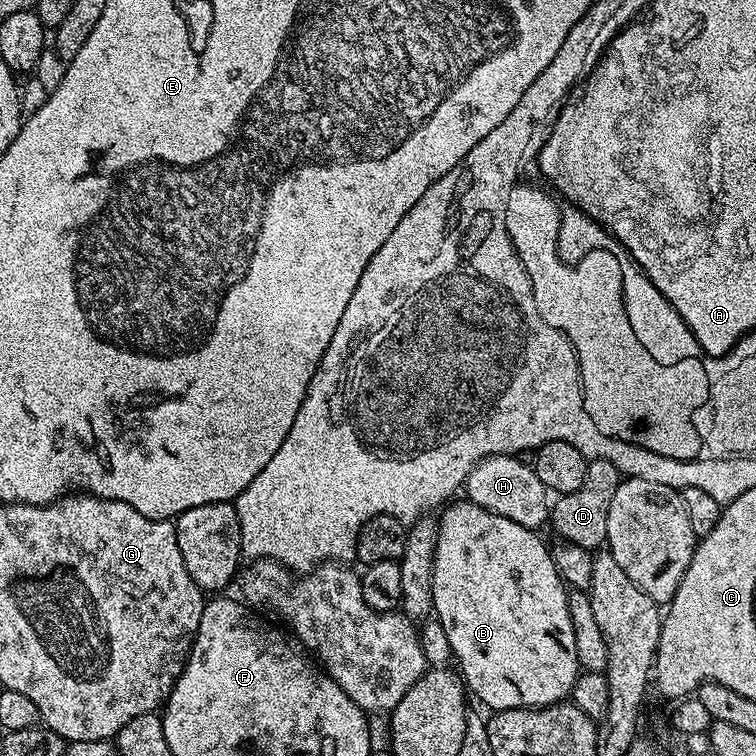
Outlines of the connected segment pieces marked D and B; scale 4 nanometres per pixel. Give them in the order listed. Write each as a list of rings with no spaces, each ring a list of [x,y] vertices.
[[[595,458],[589,459],[586,479],[582,486],[570,494],[560,496],[550,508],[550,528],[557,532],[559,539],[565,544],[573,544],[579,548],[600,550],[605,547],[607,538],[607,519],[610,502],[614,492],[622,481],[622,474],[614,466],[614,462],[606,462]]]
[[[467,498],[460,499],[449,503],[439,513],[441,516],[438,516],[438,542],[434,550],[434,606],[432,610],[435,619],[440,621],[442,630],[446,630],[446,638],[450,638],[450,650],[454,657],[454,664],[467,691],[471,695],[473,692],[488,707],[488,710],[498,712],[511,708],[544,708],[548,704],[567,701],[571,697],[576,677],[580,675],[582,669],[578,654],[575,652],[574,623],[571,622],[571,610],[568,605],[570,592],[554,566],[549,545],[547,543],[544,545],[536,537],[539,535],[533,529],[518,526],[518,522],[510,522],[510,518],[502,518],[502,514],[494,514]]]

